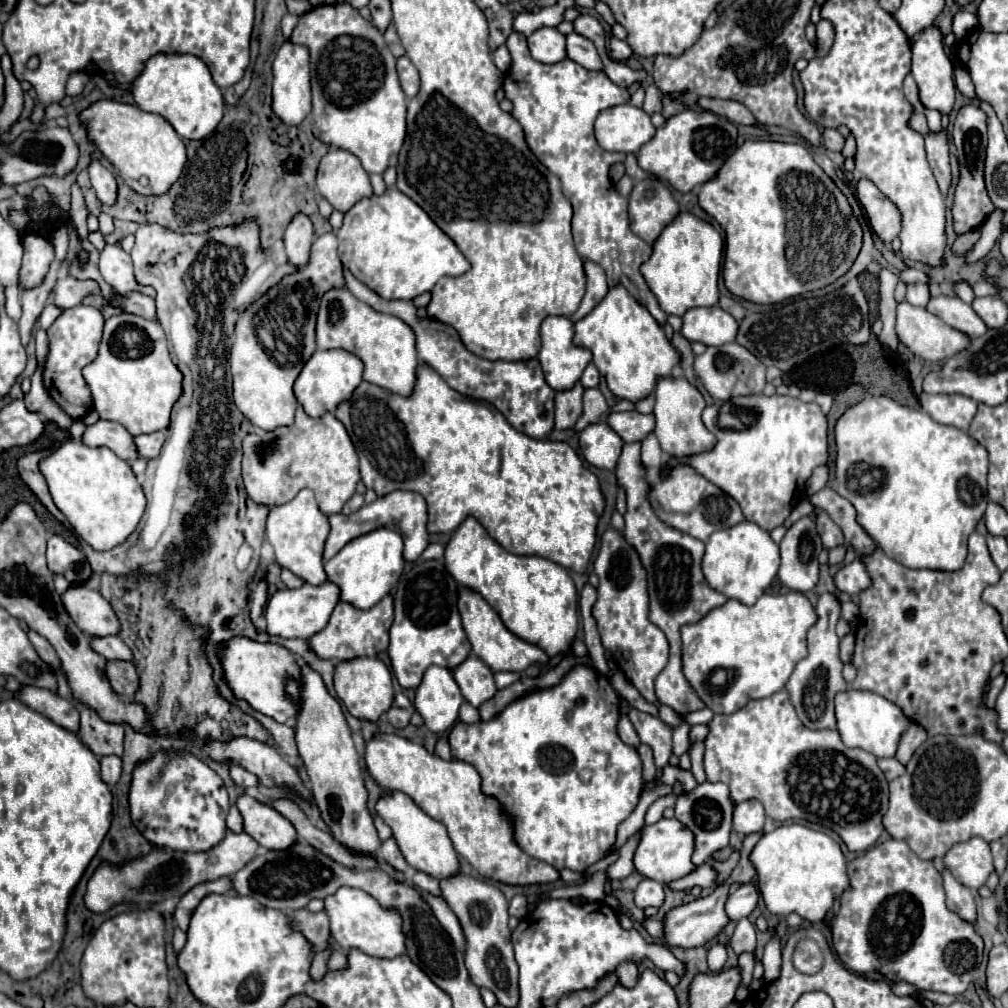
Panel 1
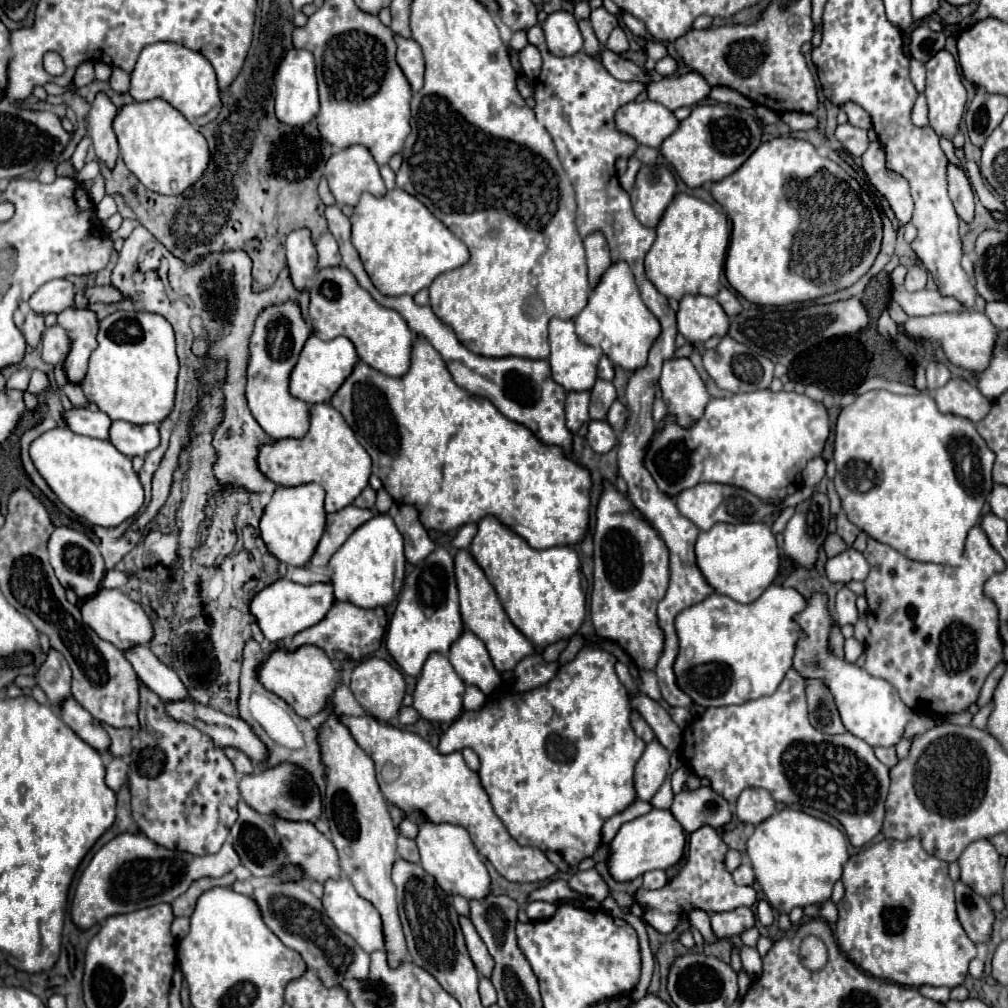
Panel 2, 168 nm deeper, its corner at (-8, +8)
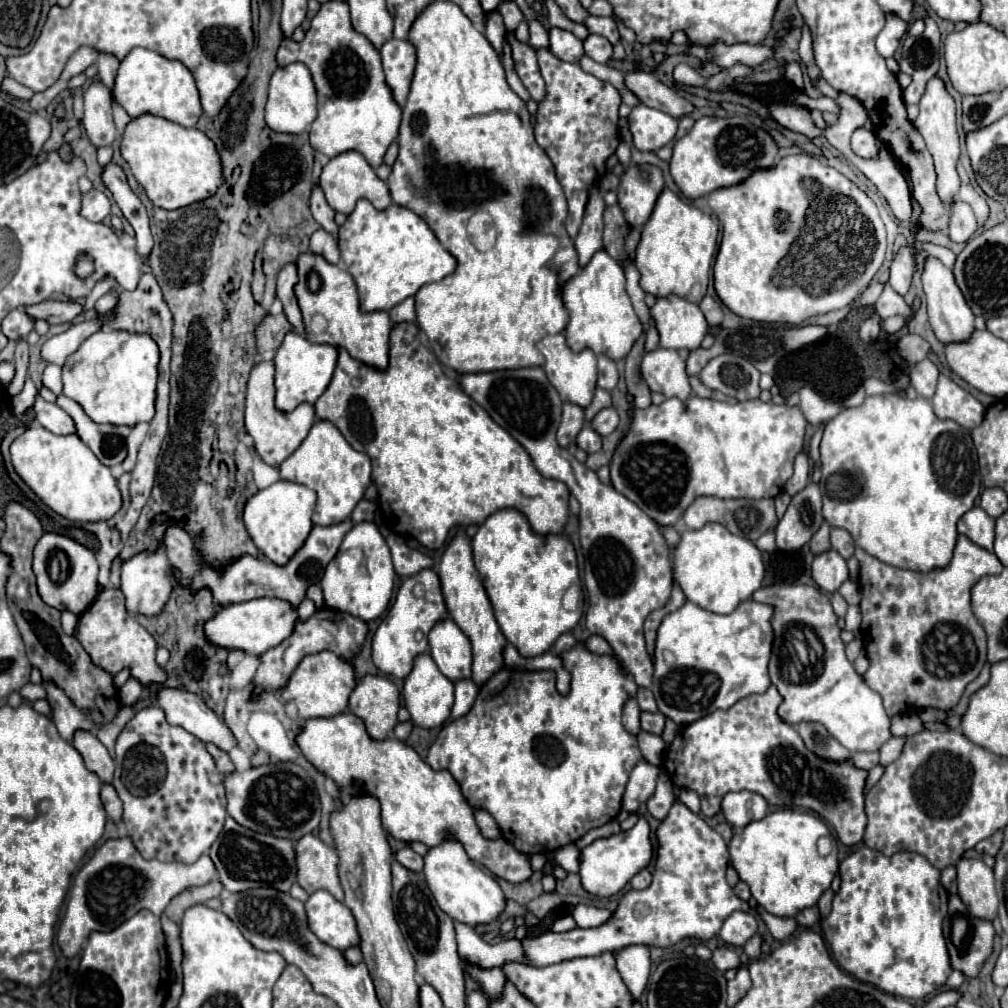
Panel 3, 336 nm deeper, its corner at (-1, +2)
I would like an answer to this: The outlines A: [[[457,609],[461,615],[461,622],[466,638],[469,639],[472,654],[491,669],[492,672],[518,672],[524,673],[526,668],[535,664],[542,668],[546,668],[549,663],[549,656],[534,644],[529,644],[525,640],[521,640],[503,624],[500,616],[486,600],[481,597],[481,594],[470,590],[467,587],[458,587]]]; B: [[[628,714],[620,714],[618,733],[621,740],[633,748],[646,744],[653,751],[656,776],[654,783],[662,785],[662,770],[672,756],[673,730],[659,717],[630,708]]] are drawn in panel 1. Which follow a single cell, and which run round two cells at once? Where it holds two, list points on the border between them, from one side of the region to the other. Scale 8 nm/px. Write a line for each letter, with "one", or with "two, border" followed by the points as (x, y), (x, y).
A: one
B: two, border (628, 714), (628, 720), (632, 724), (641, 743)

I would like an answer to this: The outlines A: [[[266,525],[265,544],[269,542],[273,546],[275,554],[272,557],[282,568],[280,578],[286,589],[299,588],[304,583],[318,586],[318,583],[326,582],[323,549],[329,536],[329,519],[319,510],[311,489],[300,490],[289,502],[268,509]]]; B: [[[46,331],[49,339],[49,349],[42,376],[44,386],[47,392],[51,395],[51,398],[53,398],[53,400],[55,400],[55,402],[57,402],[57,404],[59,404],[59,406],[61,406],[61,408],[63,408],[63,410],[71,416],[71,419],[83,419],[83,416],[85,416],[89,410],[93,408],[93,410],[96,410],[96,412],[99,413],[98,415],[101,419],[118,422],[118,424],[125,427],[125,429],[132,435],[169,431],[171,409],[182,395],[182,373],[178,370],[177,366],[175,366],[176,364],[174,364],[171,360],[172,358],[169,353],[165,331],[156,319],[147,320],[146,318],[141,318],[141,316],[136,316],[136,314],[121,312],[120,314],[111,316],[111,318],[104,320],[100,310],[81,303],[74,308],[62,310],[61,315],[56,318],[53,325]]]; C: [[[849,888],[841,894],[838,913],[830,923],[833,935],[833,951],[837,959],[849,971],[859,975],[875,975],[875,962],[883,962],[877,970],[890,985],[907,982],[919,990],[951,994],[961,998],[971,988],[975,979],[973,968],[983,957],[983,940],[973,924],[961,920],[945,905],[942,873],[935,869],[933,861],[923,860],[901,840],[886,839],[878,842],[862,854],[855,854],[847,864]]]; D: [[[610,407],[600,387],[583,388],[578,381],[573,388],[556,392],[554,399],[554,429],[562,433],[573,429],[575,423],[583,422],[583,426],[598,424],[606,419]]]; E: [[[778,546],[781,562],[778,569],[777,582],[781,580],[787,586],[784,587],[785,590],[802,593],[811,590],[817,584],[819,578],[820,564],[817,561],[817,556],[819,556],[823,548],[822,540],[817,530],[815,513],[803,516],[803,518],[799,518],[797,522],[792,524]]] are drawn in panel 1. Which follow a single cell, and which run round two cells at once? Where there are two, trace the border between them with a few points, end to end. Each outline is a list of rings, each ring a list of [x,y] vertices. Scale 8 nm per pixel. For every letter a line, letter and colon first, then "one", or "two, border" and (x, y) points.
A: two, border (282, 569), (288, 569), (304, 582)
B: two, border (105, 320), (97, 346), (97, 353), (81, 370), (81, 376), (92, 398), (92, 407)
C: one
D: two, border (586, 389), (582, 394), (581, 412), (577, 418)
E: one

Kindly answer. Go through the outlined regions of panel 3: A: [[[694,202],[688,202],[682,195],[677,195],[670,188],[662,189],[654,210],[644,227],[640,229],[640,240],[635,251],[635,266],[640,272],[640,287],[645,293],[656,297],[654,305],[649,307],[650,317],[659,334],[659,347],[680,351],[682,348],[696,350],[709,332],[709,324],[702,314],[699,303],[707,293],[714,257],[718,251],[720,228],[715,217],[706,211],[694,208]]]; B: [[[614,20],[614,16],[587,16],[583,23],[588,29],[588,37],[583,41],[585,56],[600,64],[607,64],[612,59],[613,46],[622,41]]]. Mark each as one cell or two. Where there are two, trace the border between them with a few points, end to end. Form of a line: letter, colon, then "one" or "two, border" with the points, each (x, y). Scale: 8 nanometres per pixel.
A: two, border (656, 297), (674, 294), (698, 304)
B: two, border (588, 33), (598, 33), (612, 47)

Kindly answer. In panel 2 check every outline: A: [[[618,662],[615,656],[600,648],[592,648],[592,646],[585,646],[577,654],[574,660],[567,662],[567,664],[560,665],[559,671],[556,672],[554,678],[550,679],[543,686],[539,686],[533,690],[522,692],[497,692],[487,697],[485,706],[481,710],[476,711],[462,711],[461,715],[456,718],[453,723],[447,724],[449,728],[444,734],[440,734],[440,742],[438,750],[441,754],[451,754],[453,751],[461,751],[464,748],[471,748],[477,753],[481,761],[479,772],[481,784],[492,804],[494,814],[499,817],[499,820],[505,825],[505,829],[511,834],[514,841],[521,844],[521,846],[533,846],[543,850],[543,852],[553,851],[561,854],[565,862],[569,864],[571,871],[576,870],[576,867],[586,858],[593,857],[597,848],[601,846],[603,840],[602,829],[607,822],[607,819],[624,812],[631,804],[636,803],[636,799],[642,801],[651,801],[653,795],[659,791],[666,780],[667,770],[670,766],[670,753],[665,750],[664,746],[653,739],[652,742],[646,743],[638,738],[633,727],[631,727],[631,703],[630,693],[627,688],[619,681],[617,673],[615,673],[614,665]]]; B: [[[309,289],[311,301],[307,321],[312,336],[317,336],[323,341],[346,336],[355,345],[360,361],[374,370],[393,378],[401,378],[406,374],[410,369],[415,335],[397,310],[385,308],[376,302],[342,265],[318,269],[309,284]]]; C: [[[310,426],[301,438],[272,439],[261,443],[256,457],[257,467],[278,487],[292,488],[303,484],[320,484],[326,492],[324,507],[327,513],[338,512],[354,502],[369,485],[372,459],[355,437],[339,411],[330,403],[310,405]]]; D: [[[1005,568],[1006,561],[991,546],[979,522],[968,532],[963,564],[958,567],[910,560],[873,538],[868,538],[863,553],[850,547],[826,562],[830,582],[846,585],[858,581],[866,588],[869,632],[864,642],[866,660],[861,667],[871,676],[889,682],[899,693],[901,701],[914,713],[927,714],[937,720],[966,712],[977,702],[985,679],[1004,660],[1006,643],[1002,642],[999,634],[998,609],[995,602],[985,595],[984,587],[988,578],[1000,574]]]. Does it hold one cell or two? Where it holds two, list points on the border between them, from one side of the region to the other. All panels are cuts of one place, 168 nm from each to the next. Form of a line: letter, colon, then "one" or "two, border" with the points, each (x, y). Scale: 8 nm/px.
A: two, border (646, 743), (643, 752), (634, 765), (633, 783), (636, 798)
B: one
C: one
D: two, border (862, 553), (869, 567), (864, 582)

